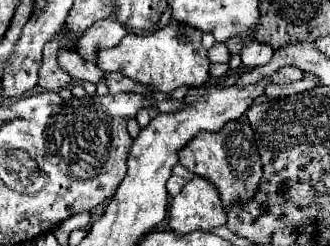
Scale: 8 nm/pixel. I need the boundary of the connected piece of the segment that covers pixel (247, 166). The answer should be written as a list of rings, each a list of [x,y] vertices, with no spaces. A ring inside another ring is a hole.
[[[227,122],[219,132],[197,132],[189,144],[179,150],[179,162],[197,176],[213,180],[221,194],[223,206],[231,206],[237,200],[249,200],[257,192],[261,180],[261,160],[255,148],[253,130],[247,122]]]

